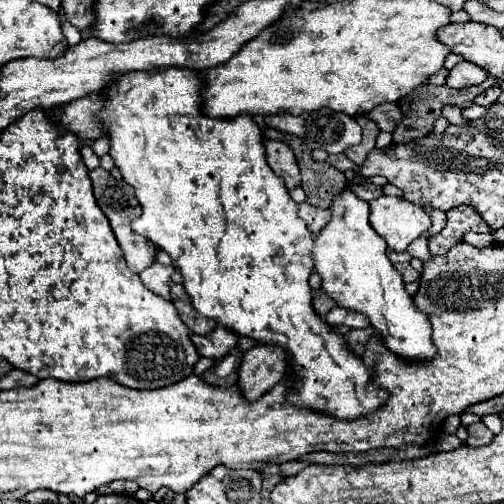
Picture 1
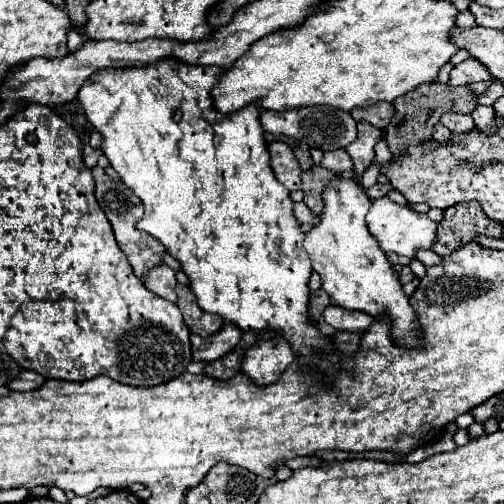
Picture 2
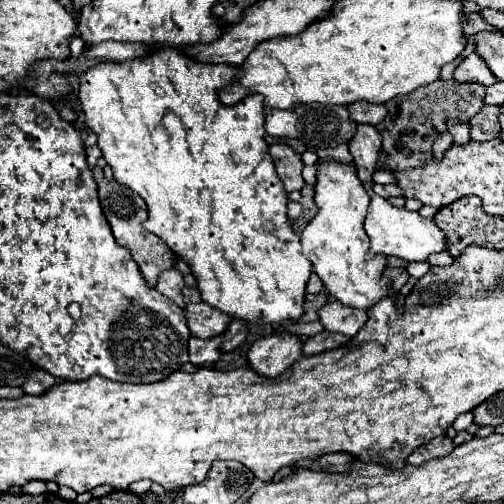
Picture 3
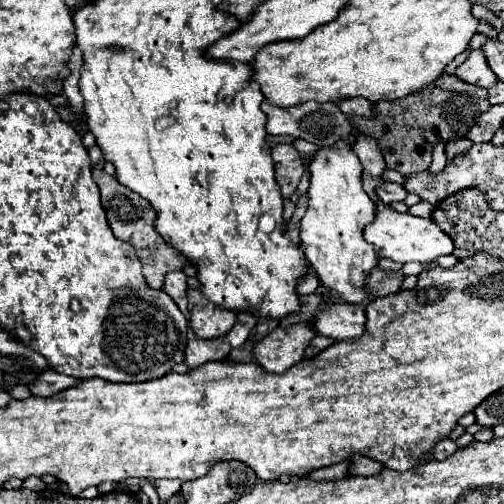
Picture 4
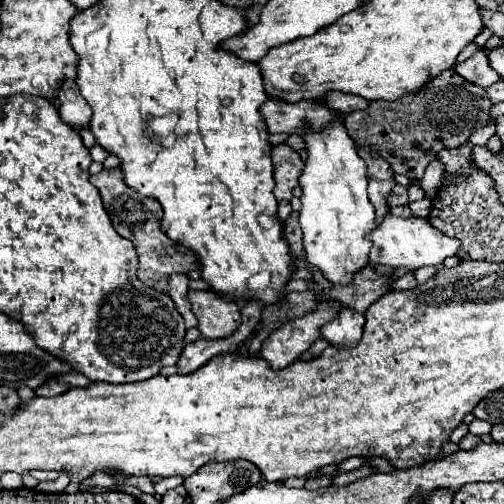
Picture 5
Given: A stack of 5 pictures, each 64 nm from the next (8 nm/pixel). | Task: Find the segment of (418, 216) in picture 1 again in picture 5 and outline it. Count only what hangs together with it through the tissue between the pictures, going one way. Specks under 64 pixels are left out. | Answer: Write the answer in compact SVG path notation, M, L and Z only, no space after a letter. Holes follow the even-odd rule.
M390 214L384 218L384 224L372 230L370 238L372 238L372 250L370 250L372 266L406 268L408 272L414 272L422 266L440 266L448 256L456 256L460 248L460 240L436 232L436 228L432 228L432 224L428 224L426 218L414 218L414 216L396 218Z

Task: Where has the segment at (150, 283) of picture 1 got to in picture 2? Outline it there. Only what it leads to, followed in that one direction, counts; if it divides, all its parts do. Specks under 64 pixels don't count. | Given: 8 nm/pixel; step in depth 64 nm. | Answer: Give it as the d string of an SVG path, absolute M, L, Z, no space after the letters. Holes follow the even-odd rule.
M162 264L160 268L154 268L152 274L148 274L144 278L144 284L148 290L156 292L158 296L170 300L170 302L178 302L178 296L176 296L176 286L178 286L178 280L176 280L176 272Z

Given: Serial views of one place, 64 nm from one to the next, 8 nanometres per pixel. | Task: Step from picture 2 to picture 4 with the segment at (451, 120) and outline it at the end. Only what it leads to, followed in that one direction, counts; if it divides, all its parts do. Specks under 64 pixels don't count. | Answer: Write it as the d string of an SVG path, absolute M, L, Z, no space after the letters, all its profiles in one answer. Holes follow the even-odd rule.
M450 140L448 144L446 144L446 148L444 148L444 152L446 152L446 158L448 160L454 160L454 158L458 158L458 156L464 156L468 150L470 150L470 146L472 146L472 140Z

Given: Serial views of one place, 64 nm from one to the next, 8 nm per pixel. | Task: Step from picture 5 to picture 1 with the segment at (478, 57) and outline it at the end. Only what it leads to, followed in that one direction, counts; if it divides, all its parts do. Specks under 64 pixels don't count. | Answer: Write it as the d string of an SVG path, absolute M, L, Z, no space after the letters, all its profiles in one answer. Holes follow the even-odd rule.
M462 60L460 64L456 64L446 78L446 84L450 88L464 88L464 86L472 86L472 84L482 84L488 78L488 72L482 70L480 66Z

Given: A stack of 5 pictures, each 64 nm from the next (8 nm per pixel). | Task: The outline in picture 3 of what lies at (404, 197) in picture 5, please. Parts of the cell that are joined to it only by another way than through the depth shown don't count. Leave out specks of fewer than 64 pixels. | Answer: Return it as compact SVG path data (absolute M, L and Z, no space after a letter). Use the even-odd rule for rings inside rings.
M374 184L372 186L374 194L382 196L382 198L392 198L392 196L404 196L402 190L396 184Z

